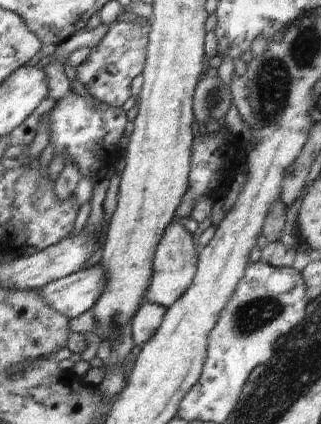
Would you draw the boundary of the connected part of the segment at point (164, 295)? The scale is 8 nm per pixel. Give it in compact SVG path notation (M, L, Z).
M183 220L172 221L167 226L155 249L153 272L144 295L146 301L168 309L190 287L198 265L198 251L192 241L192 235L186 230Z

